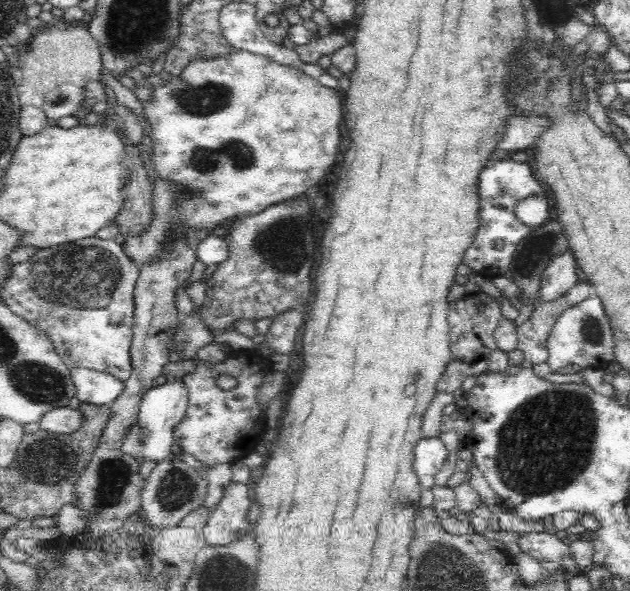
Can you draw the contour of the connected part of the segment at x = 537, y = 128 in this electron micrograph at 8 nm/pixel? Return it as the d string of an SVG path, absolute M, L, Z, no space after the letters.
M522 114L511 116L496 147L523 157L524 149L531 148L536 138L547 129L548 125L547 117L527 117Z

